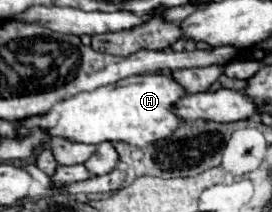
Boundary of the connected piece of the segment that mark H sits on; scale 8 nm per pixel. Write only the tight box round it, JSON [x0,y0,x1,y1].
[25,73,185,147]

